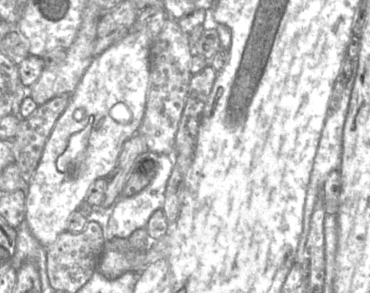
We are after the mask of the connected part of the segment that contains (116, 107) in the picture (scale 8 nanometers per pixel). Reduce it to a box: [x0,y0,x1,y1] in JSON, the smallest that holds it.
[25,31,154,248]

